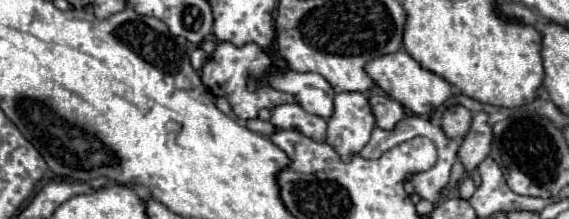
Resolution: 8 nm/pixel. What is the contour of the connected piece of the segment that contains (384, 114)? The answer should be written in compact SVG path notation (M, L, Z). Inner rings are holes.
M371 96L369 102L373 106L377 126L383 130L393 130L393 126L407 114L405 108L389 96Z

